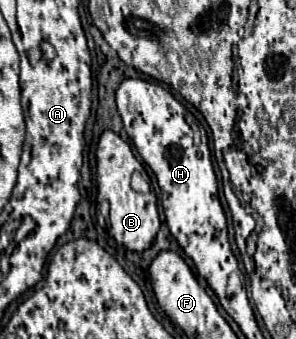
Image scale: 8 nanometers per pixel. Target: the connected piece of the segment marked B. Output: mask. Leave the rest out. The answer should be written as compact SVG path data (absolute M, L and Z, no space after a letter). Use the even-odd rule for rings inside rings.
M105 130L97 144L97 194L101 200L109 200L109 204L111 204L109 234L115 238L117 244L125 246L127 250L143 252L153 244L153 240L159 232L161 220L159 220L156 193L150 190L149 194L137 194L129 186L131 174L135 170L143 170L143 166L135 158L131 146L125 140L121 140L121 136L117 136L115 132Z

